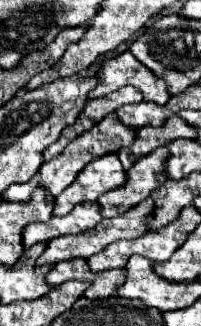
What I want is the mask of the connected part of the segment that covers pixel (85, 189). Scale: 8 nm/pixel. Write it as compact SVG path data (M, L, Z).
M115 153L109 157L99 157L77 175L77 181L73 181L69 189L55 197L53 215L67 215L77 203L97 201L99 195L121 187L125 179L125 169L121 167L121 161Z

